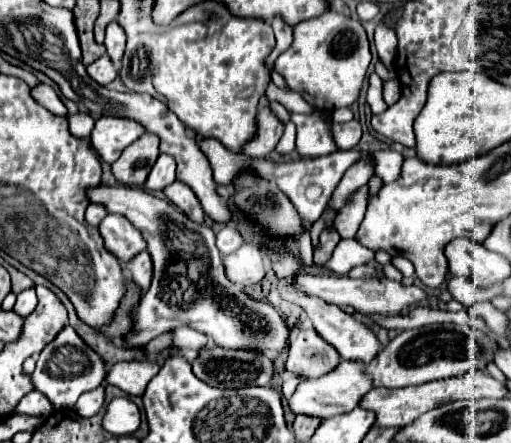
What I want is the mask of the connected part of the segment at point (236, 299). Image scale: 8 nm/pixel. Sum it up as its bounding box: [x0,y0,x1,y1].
[86,185,294,353]

